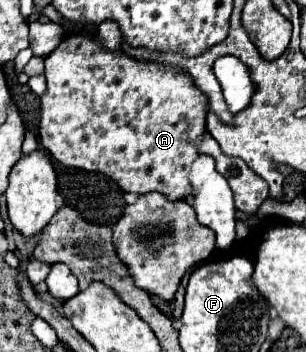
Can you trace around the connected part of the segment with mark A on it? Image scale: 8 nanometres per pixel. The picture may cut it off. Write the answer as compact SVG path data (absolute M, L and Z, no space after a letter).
M74 34L74 36L64 38L60 42L60 46L46 58L46 84L48 84L48 90L42 96L40 142L60 164L64 164L68 168L84 168L88 172L102 172L102 174L110 176L124 192L144 194L144 192L156 190L156 192L166 194L170 200L182 200L188 196L188 170L198 154L192 140L196 140L196 138L200 138L200 134L204 134L204 116L208 110L204 94L194 86L194 82L188 74L184 74L182 70L162 66L162 64L154 64L154 62L136 62L122 52L104 50L92 36L76 36Z

